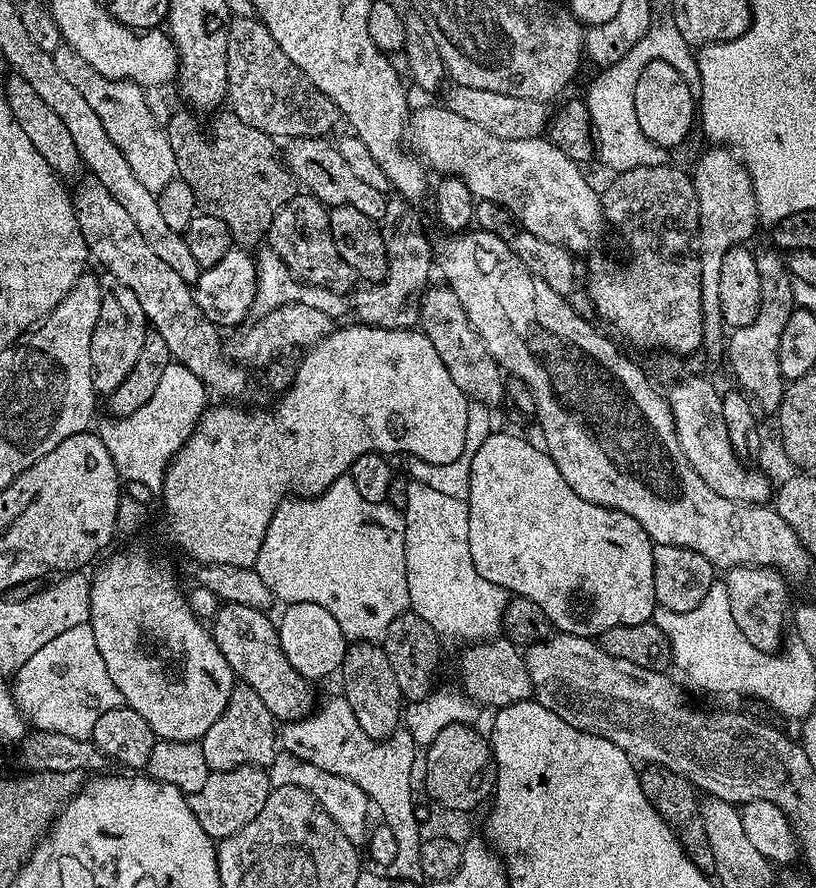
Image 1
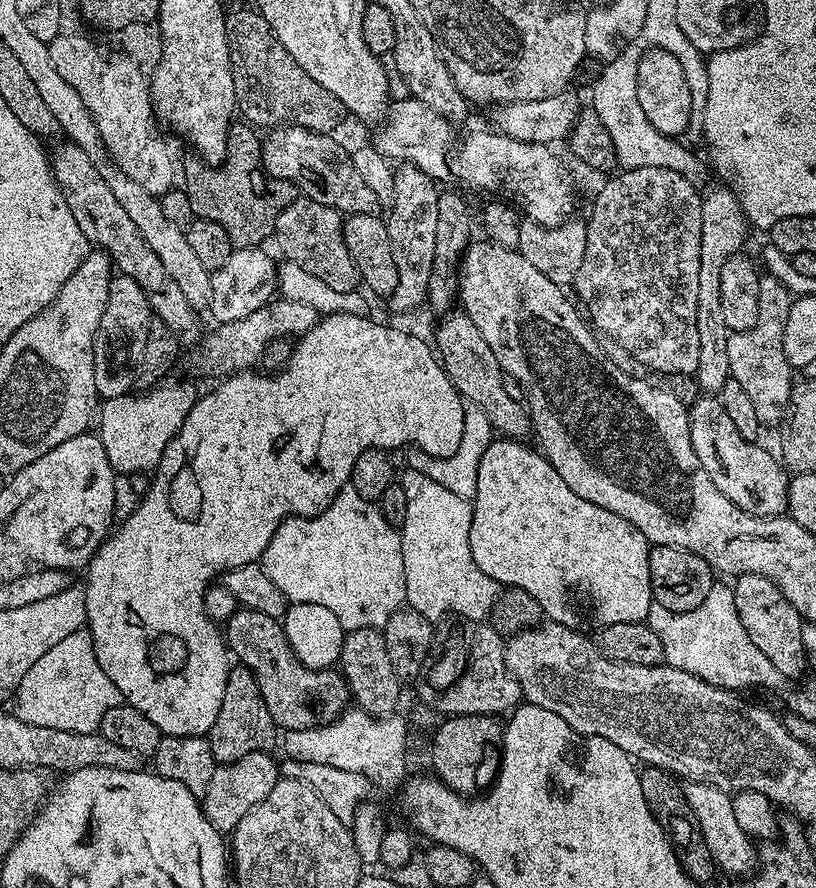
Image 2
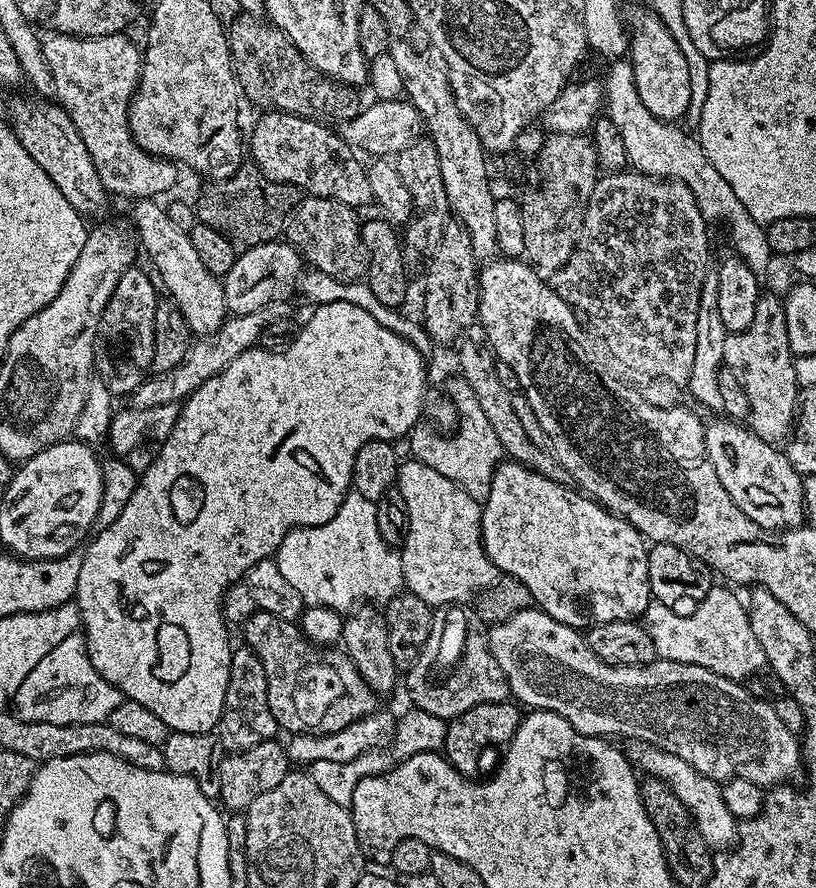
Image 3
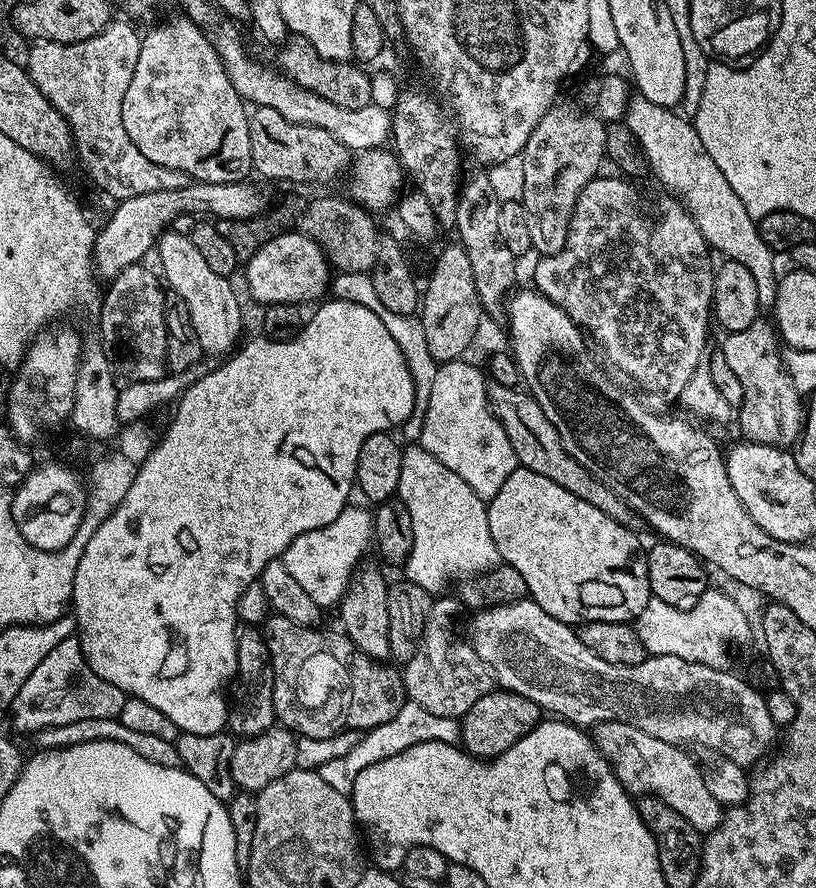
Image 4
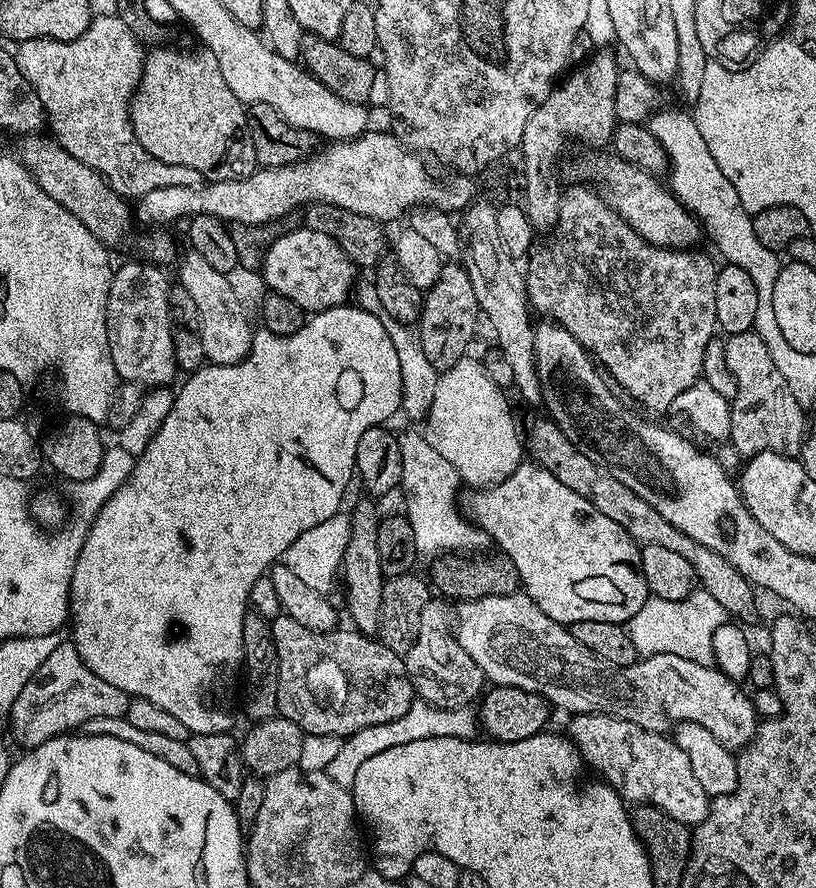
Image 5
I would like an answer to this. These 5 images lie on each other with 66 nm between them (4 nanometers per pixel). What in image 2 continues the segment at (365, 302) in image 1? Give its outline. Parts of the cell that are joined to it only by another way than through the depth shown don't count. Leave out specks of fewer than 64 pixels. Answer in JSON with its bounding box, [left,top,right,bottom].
[386,162,441,312]

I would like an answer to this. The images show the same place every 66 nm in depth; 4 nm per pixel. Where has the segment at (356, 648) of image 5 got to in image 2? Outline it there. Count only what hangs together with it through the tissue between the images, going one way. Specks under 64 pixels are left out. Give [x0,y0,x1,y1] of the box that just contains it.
[226,606,350,732]

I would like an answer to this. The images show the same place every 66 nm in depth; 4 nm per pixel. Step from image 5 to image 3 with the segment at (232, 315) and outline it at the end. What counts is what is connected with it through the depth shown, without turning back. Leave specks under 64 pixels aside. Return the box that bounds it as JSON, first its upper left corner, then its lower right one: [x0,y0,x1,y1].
[131,198,230,338]

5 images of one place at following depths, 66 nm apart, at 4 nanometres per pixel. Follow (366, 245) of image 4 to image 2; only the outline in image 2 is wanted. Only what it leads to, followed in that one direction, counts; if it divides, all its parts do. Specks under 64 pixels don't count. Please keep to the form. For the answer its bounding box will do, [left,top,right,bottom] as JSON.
[274,195,361,292]

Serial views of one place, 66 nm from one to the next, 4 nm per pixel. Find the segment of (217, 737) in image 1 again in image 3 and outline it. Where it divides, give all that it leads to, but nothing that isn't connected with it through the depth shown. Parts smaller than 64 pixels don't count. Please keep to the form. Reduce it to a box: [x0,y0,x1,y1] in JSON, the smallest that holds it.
[218,646,278,753]

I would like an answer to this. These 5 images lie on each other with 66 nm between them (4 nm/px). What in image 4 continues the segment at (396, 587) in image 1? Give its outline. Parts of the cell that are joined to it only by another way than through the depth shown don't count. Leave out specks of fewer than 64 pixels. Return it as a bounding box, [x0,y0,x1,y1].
[282,508,373,610]

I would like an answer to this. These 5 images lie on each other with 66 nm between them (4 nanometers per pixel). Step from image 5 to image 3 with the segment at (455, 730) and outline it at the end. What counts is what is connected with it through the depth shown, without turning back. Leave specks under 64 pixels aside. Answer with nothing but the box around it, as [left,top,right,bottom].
[307,706,447,806]

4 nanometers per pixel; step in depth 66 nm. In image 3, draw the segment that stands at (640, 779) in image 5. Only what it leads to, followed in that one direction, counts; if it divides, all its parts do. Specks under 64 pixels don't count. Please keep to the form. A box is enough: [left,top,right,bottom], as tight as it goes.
[627,742,738,850]

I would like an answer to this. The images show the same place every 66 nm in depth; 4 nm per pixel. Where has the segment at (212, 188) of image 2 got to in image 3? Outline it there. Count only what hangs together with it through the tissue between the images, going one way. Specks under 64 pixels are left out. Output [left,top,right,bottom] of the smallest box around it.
[199,184,302,253]

